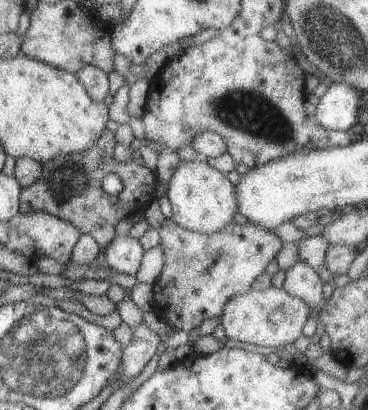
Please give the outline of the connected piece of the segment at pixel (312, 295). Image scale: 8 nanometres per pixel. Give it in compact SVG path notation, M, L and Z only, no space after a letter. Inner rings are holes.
M297 260L284 275L283 290L300 298L311 309L318 310L324 302L321 291L324 282L318 273L305 262Z

